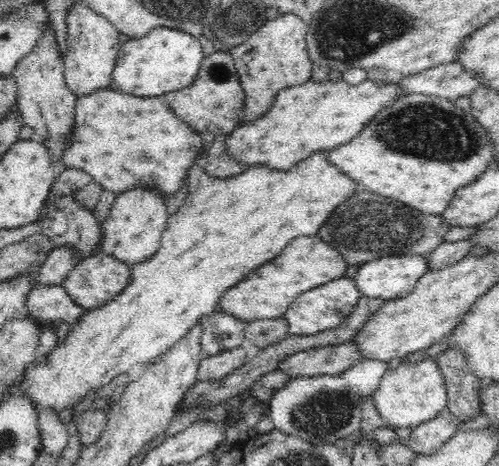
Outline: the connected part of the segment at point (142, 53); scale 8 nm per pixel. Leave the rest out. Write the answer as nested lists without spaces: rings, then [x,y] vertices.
[[[154,27],[148,35],[130,38],[120,46],[118,61],[116,61],[116,67],[114,67],[111,77],[114,85],[118,87],[118,91],[122,93],[138,97],[162,97],[165,93],[188,87],[197,78],[204,57],[205,54],[198,38],[190,35],[190,33],[170,27]]]

